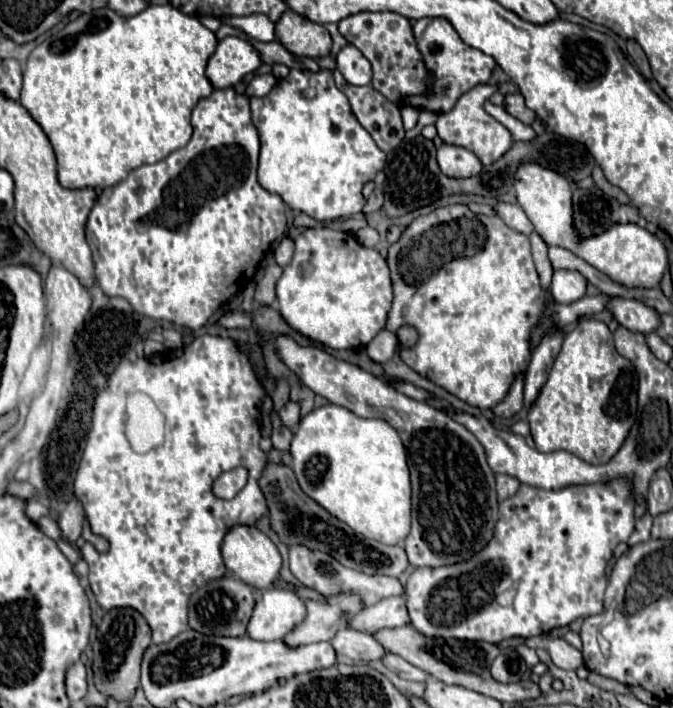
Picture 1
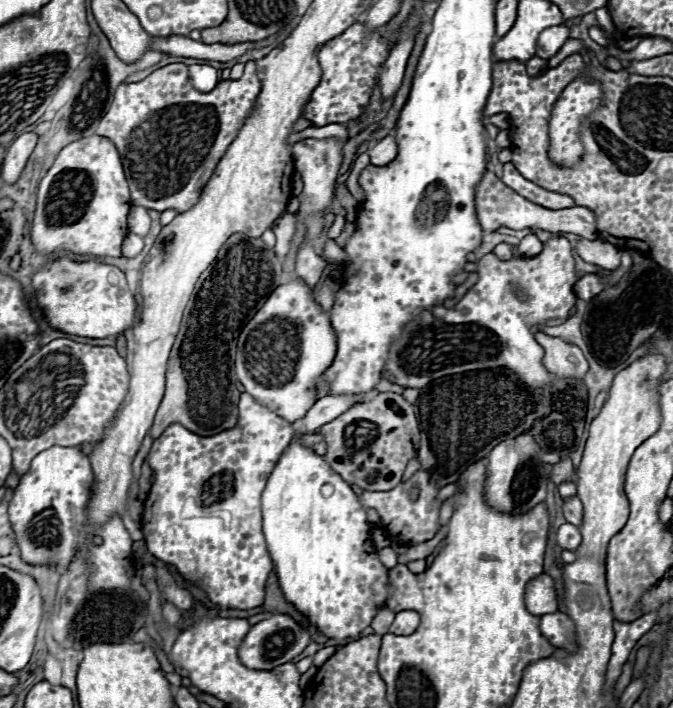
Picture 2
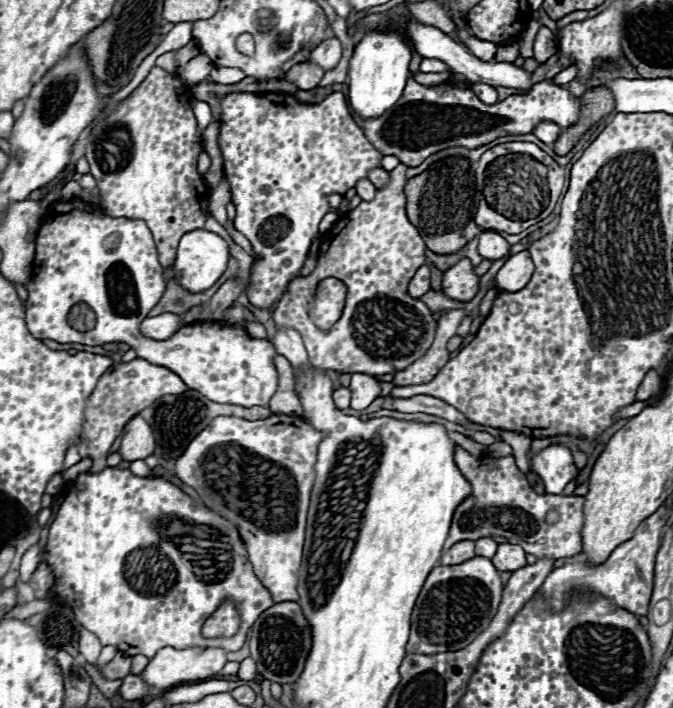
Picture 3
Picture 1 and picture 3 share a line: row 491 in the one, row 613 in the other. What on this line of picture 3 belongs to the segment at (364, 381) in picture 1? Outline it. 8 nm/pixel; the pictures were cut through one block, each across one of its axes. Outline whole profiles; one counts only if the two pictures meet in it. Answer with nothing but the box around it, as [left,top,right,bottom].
[406,556,502,654]

